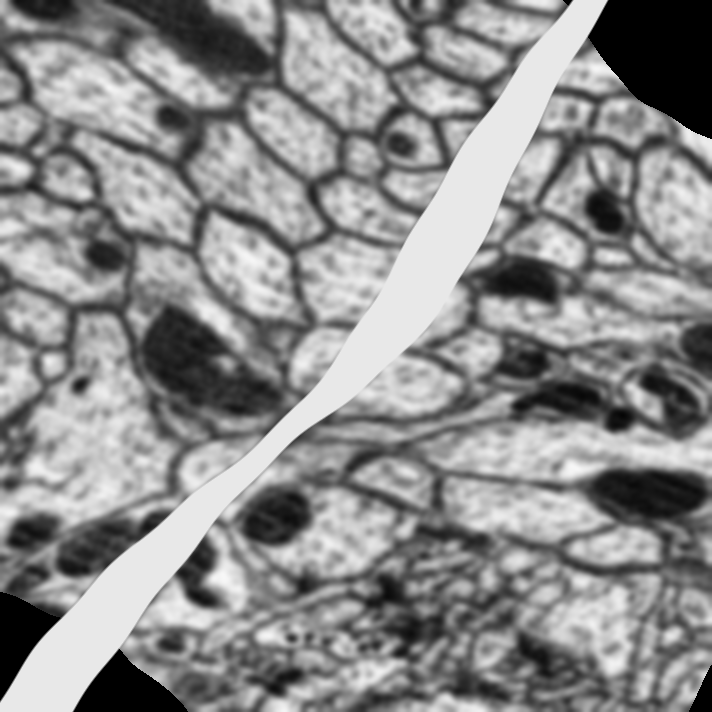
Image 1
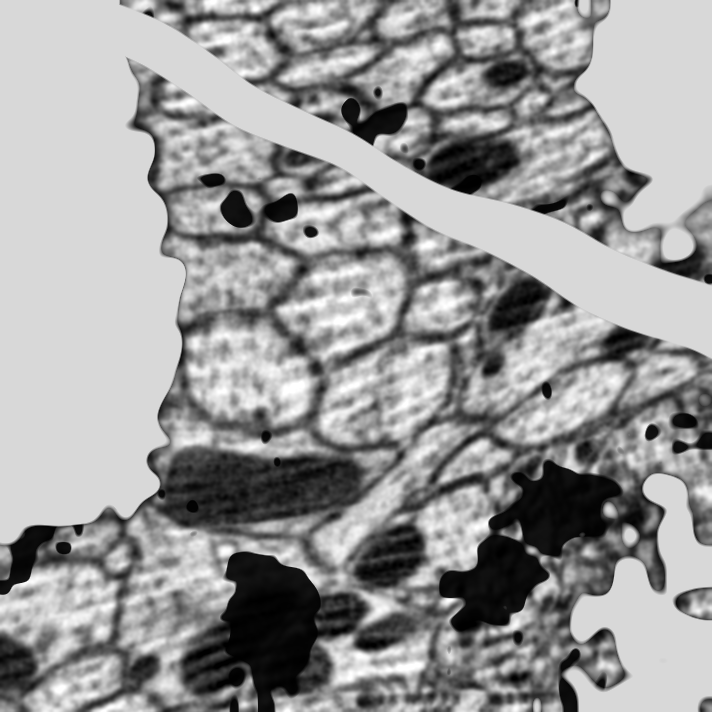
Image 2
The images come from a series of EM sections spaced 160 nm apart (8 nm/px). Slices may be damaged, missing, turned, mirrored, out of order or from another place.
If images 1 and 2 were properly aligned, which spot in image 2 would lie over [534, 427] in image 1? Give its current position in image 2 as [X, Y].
[508, 350]

